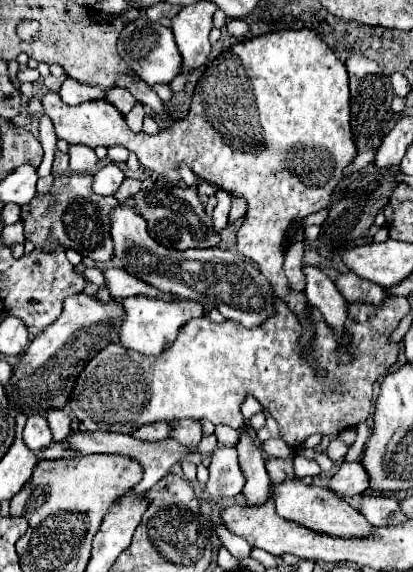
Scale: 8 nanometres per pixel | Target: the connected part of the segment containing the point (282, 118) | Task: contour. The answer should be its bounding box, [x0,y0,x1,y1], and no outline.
[42,29,356,345]

